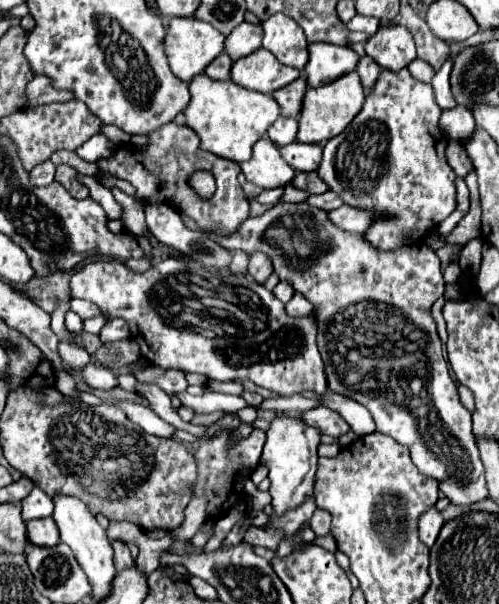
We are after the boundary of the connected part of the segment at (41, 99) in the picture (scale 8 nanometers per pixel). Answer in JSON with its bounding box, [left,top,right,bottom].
[26,76,72,106]

